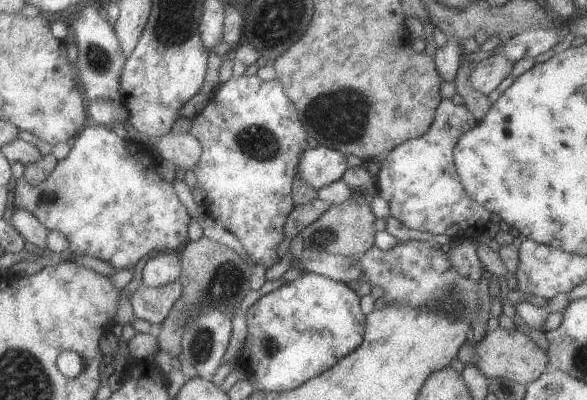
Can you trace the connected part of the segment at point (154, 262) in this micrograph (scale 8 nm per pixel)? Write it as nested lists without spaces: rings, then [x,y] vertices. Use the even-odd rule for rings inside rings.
[[[159,252],[145,262],[142,272],[142,284],[148,287],[160,287],[178,280],[180,275],[180,257],[175,254]]]

